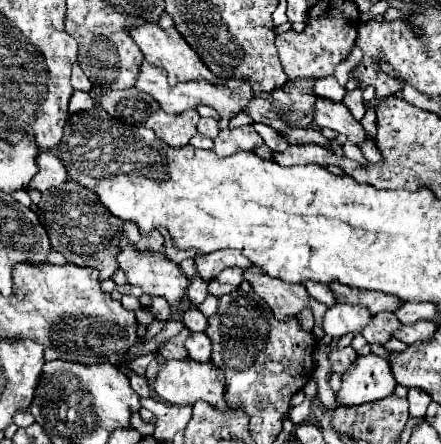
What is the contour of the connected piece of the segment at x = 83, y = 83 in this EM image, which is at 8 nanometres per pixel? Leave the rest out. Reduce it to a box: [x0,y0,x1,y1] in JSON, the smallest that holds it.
[72,63,92,91]

